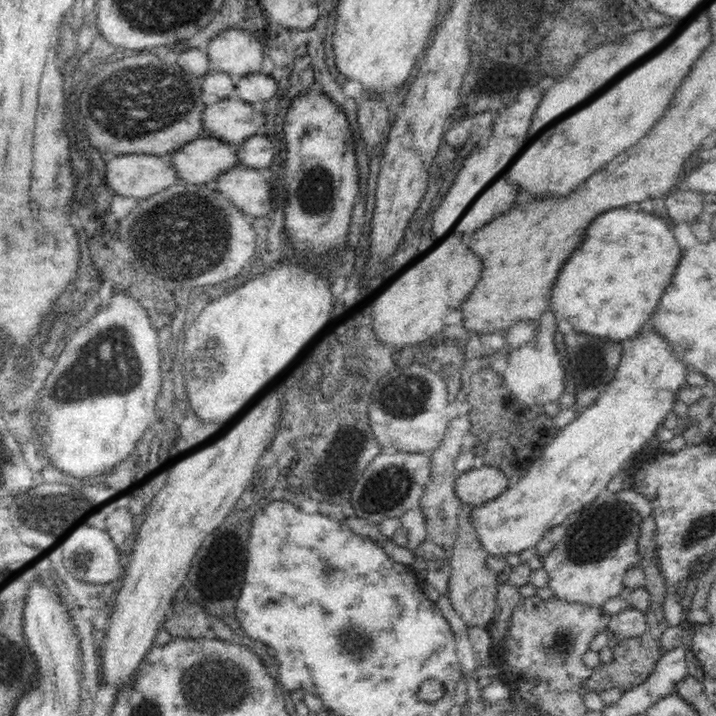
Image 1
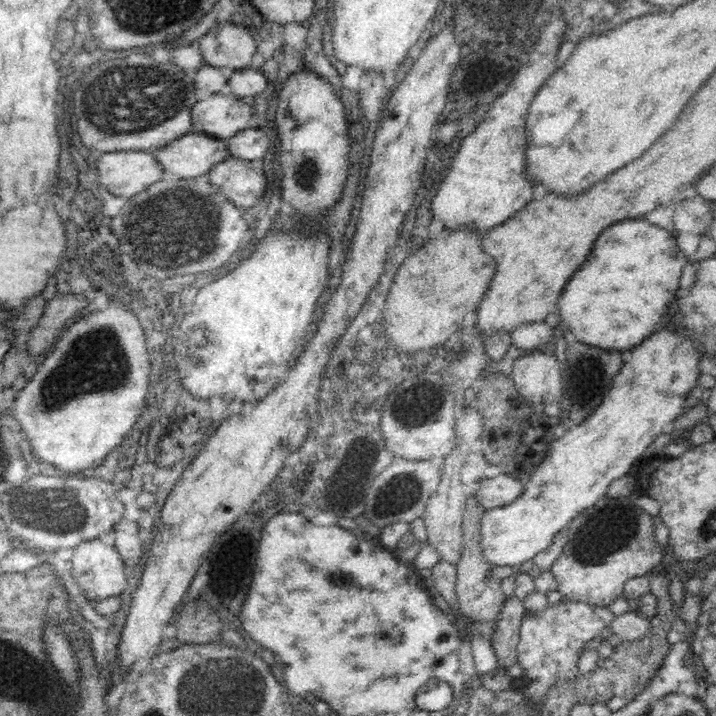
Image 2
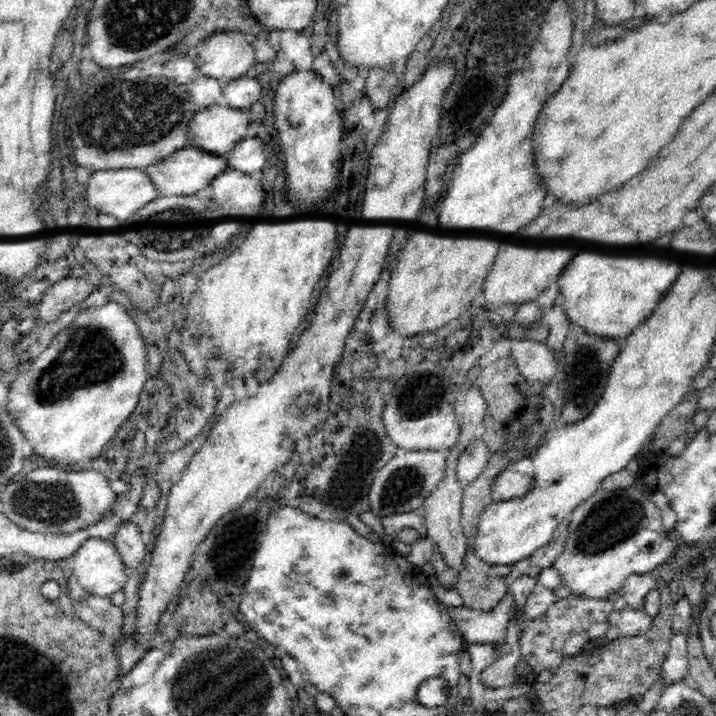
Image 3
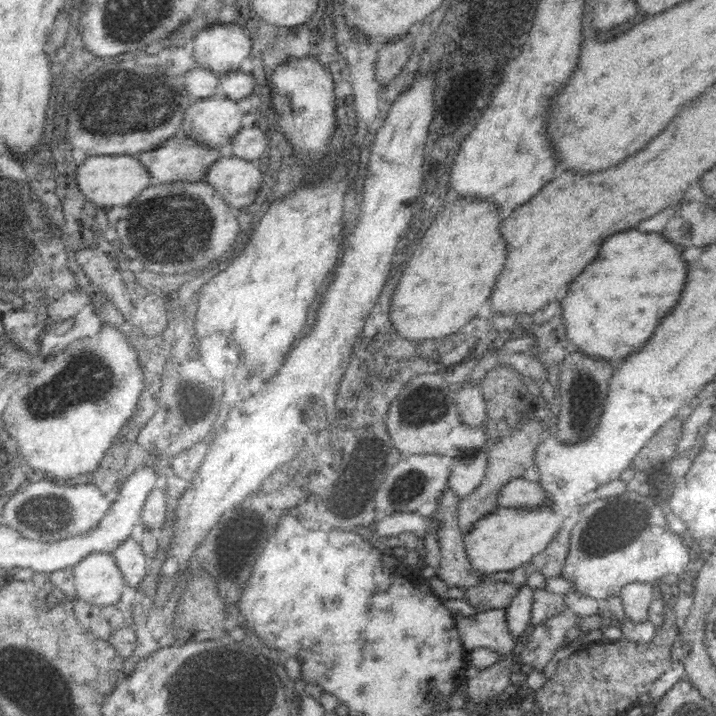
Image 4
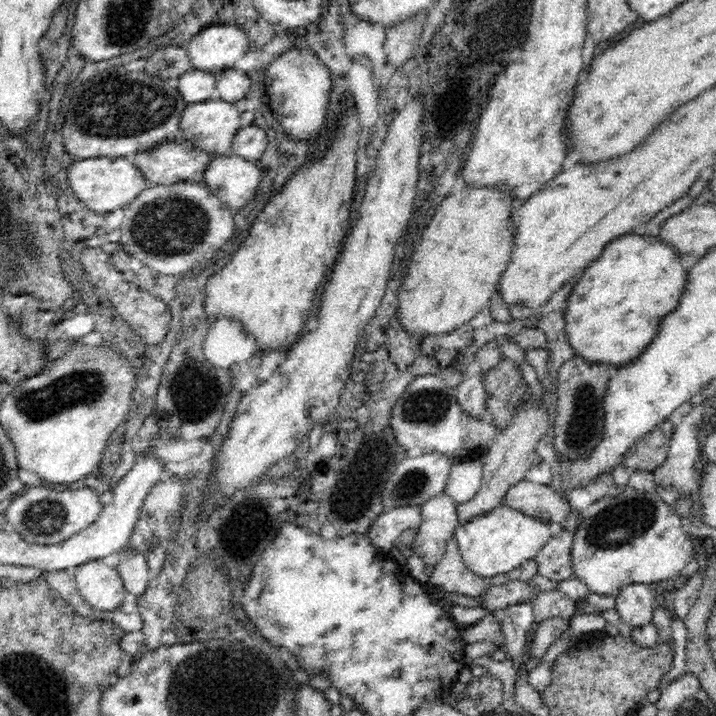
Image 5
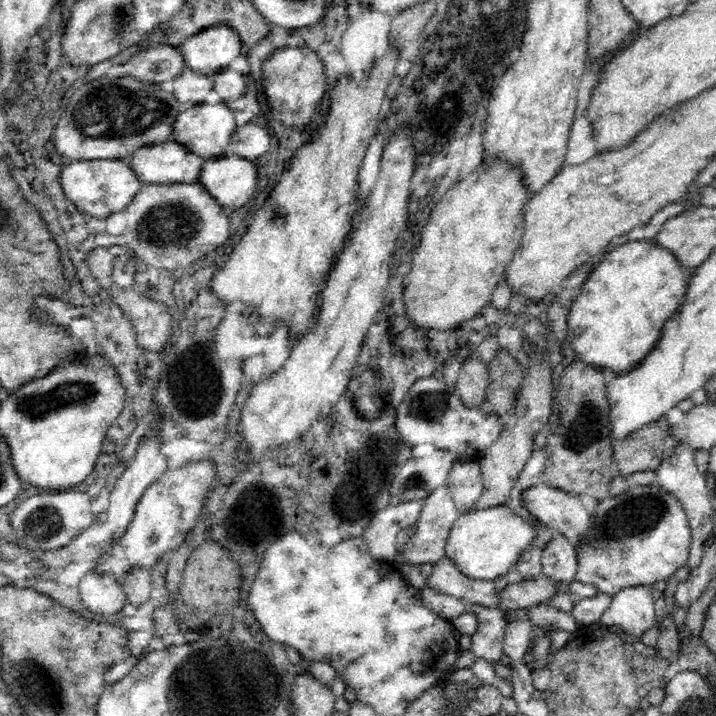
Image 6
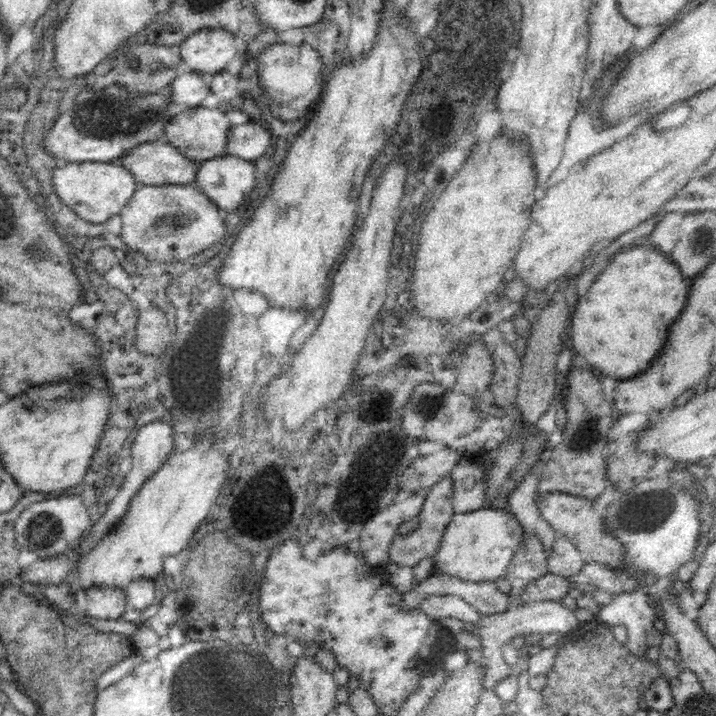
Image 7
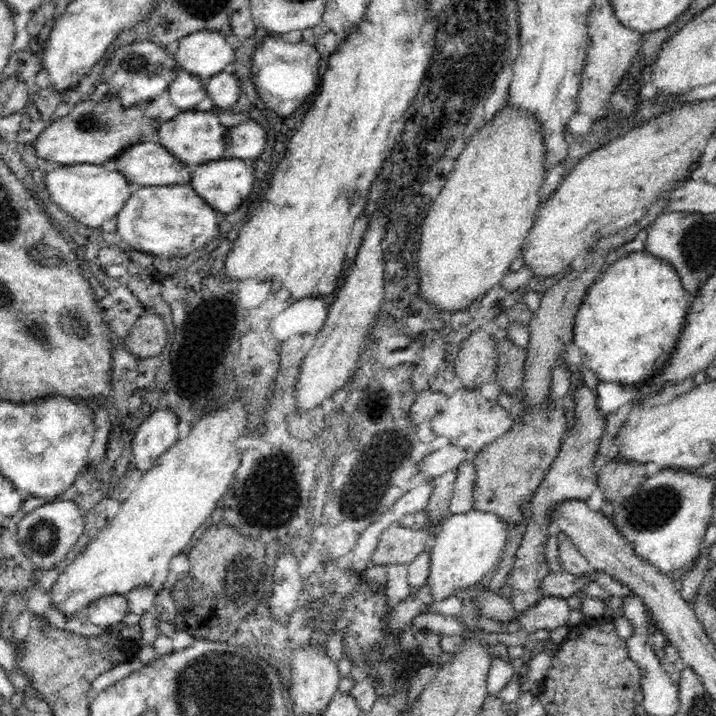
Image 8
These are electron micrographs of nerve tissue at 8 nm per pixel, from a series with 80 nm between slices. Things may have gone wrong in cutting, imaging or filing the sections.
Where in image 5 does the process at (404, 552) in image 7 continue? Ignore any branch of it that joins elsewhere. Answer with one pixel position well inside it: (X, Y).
(440, 517)

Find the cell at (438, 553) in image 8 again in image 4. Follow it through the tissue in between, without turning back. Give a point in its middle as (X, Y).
(694, 341)

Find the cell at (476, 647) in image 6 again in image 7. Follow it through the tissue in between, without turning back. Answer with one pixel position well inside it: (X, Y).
(549, 617)

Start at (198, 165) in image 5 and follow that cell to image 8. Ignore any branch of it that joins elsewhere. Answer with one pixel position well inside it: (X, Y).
(146, 165)

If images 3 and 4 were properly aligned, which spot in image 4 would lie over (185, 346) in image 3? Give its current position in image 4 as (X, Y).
(185, 356)

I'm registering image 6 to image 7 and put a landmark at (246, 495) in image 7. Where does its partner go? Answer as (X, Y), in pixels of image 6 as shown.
(246, 495)

